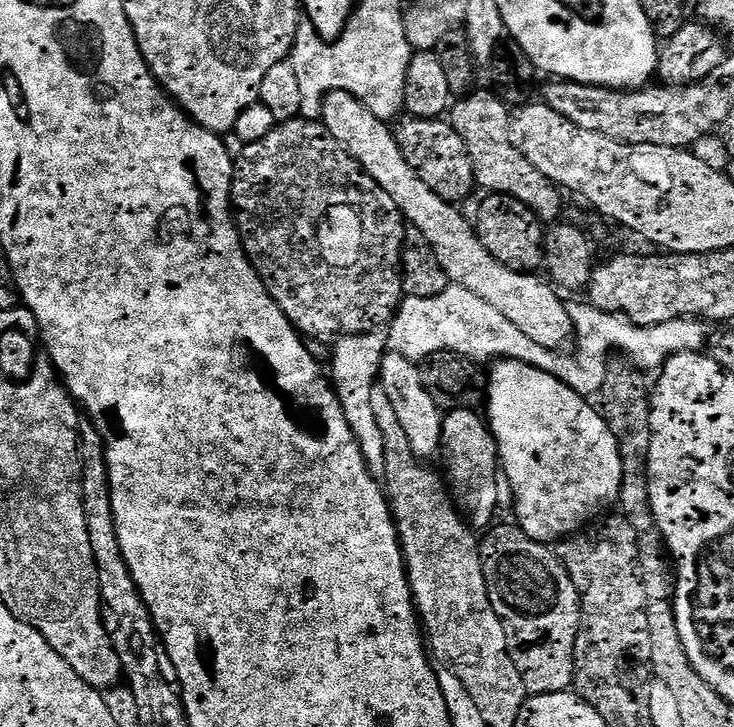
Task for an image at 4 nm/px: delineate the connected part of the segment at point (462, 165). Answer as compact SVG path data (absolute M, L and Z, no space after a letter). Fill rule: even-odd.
M408 116L399 121L400 129L395 129L394 135L406 162L438 194L449 202L460 202L471 194L474 189L472 160L468 156L467 146L463 139L447 119L419 120L417 116ZM401 123L401 124L400 124Z

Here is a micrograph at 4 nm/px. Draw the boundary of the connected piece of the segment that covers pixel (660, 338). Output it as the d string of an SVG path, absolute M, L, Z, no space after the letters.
M595 310L589 313L588 320L592 323L592 328L584 328L581 332L579 329L580 349L576 352L576 360L567 360L566 357L559 356L562 355L559 351L543 348L531 338L528 338L528 344L532 344L532 360L536 360L533 365L535 368L559 376L565 384L571 384L577 390L589 388L592 394L599 393L603 386L603 378L607 372L606 361L610 354L623 354L641 369L656 370L674 354L701 351L707 345L710 335L709 329L704 329L707 327L696 318L681 318L674 322L662 322L658 326L643 328L630 322L625 316Z

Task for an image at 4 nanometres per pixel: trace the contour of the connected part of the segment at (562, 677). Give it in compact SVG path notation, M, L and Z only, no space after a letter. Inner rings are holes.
M496 524L485 535L480 544L483 576L490 602L506 630L508 657L518 674L522 674L522 682L531 695L569 691L576 678L576 635L582 623L580 593L575 582L565 570L559 555L549 545L537 544L525 536L519 525Z

